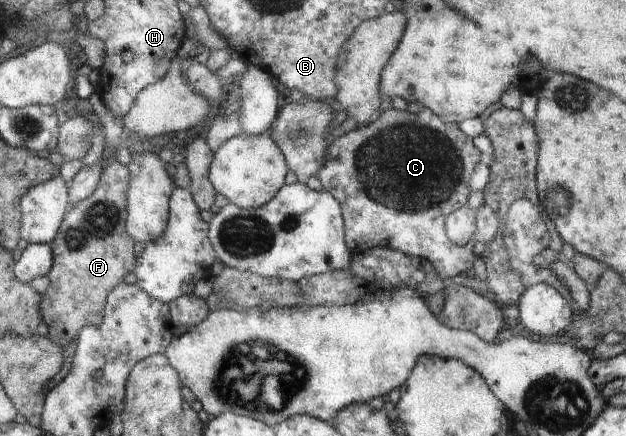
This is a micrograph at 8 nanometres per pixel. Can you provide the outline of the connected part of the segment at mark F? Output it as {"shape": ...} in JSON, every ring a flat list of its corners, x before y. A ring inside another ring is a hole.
{"shape":[[115,157,104,164,100,186,95,193,79,205,72,206,67,212,61,232,52,243,56,257,54,268,48,275,52,285,43,295,42,312,50,328,49,336,63,347,74,338,80,338,81,330,88,325,102,326,108,296,113,288,124,283,128,272,134,270,134,243,128,236,125,222,128,220,128,190,132,180,129,167,121,164]]}

